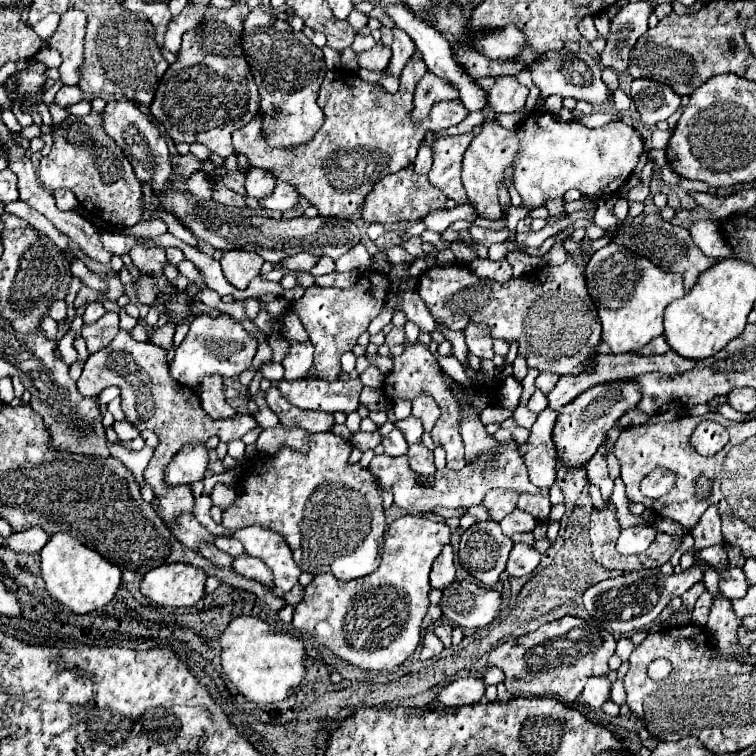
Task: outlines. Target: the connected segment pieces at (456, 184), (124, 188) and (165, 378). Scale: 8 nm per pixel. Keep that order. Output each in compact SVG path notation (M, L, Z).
M428 132L424 138L424 142L428 142L428 146L432 148L432 156L434 156L432 168L428 172L428 180L458 204L468 202L460 180L460 166L470 140L472 134L436 136L434 132Z
M92 110L82 118L68 116L62 124L52 126L54 144L50 154L40 160L38 178L50 192L70 188L80 200L80 206L92 216L98 216L116 228L134 226L142 220L142 184L136 180L128 158L104 132L102 124L102 114Z
M120 330L116 338L92 354L82 370L78 380L78 392L82 396L96 398L104 388L118 386L122 390L122 410L126 420L132 422L138 430L152 430L160 438L160 446L154 450L154 456L144 472L144 480L154 488L154 494L160 498L158 514L166 522L168 528L176 526L176 520L182 512L194 512L194 494L189 485L170 487L164 484L164 468L180 452L180 448L188 444L206 444L208 438L218 436L220 442L232 442L242 438L248 430L256 428L256 420L250 414L236 414L228 420L212 420L200 406L198 394L184 386L176 384L170 378L168 366L164 362L164 348L154 346L152 342L136 342L126 330Z

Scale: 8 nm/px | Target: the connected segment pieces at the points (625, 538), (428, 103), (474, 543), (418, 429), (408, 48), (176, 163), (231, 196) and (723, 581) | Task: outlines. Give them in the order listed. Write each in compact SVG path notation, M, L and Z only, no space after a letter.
M636 526L636 528L626 528L618 536L618 552L620 554L640 554L644 552L656 538L656 530L648 526Z
M426 72L420 82L416 84L416 92L414 92L414 110L412 110L412 120L422 122L430 116L430 110L436 102L442 100L456 100L458 92L456 88L452 88L452 84L448 84L444 78L438 78L432 72Z
M486 520L486 522L474 522L460 538L460 552L458 552L458 558L460 558L460 564L462 568L474 576L482 586L494 586L498 582L498 576L504 572L506 568L506 560L508 560L508 554L512 550L512 540L508 536L502 534L500 530L500 524L498 522L492 522L492 520Z
M414 416L406 418L406 420L398 420L396 428L400 428L404 432L404 438L408 444L420 444L422 442L422 422Z
M394 28L394 42L392 42L390 48L392 48L392 60L386 68L386 72L394 78L400 78L400 72L404 70L404 64L408 64L408 60L414 54L416 46L414 46L414 42L410 40L408 34Z
M188 154L188 156L176 156L176 158L172 158L172 166L174 166L174 172L170 176L172 180L176 178L178 170L182 172L184 178L188 178L192 172L200 170L200 160L196 156L192 156L192 154Z
M224 184L214 186L214 200L222 202L222 204L228 204L228 206L236 206L236 208L246 208L244 198L240 194L236 194L234 190L226 188Z
M726 568L724 572L720 572L720 592L726 598L736 600L744 596L746 590L748 590L748 584L742 568Z

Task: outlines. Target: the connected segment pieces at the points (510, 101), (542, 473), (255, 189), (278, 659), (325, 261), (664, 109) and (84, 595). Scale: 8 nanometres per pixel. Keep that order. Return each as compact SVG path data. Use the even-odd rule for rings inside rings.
M488 76L476 84L484 90L486 104L494 112L516 112L526 104L528 88L522 86L514 76Z
M552 408L542 410L526 442L530 448L524 454L524 462L532 484L538 488L550 488L556 482L558 456L556 456L556 444L552 440L552 428L556 424L556 416L558 412Z
M250 168L246 172L246 192L252 198L260 200L260 198L268 196L274 186L276 186L276 180L274 180L274 176L270 172L264 172L260 168Z
M238 616L220 636L220 662L224 674L238 692L256 704L271 704L284 700L304 678L304 646L300 640L274 632L266 622L254 616Z
M322 256L320 257L318 264L312 270L310 270L310 273L313 276L318 275L324 275L331 273L335 270L335 262L332 258L328 256Z
M650 78L634 80L630 96L640 112L642 122L650 126L654 126L660 120L668 120L682 102L682 98L668 84Z
M58 532L50 538L50 542L40 550L42 556L42 578L46 582L46 590L54 600L68 606L74 614L88 614L98 608L104 608L120 588L122 570L116 564L108 564L98 552L86 548L78 540L74 540L66 532Z

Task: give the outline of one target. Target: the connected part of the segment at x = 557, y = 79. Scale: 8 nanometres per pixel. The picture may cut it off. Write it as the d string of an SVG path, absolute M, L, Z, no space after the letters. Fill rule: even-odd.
M566 48L556 50L556 52L548 52L546 60L542 64L538 64L538 62L532 64L532 70L534 70L532 82L540 88L538 104L540 104L542 98L558 94L562 98L572 96L576 100L584 100L584 102L590 102L594 106L600 106L600 104L606 104L612 96L610 88L600 78L600 64L592 56L588 56L586 52L574 54L574 52L568 52Z

